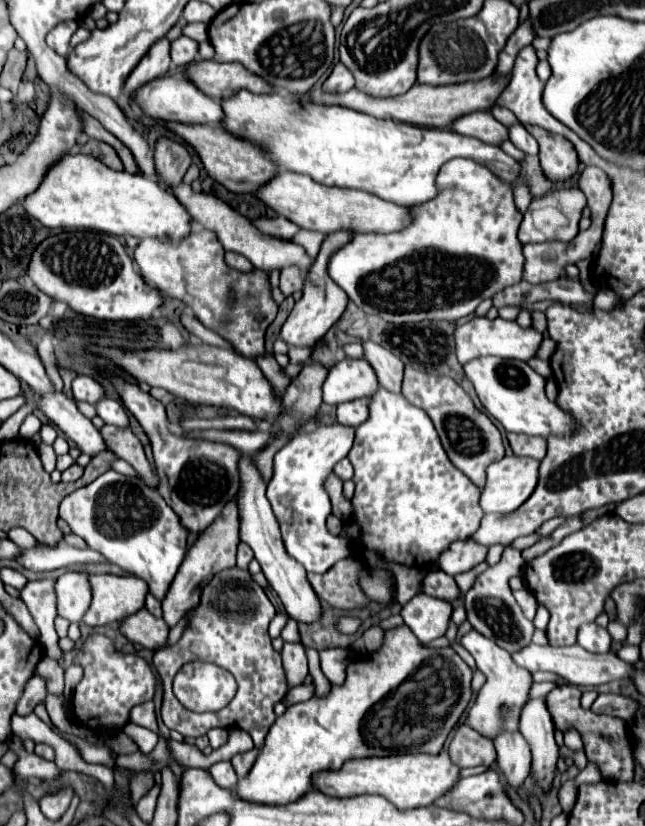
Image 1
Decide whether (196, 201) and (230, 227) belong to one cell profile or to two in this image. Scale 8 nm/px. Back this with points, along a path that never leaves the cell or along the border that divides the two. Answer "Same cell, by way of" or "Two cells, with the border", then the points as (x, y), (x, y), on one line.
Same cell, by way of (230, 218)

